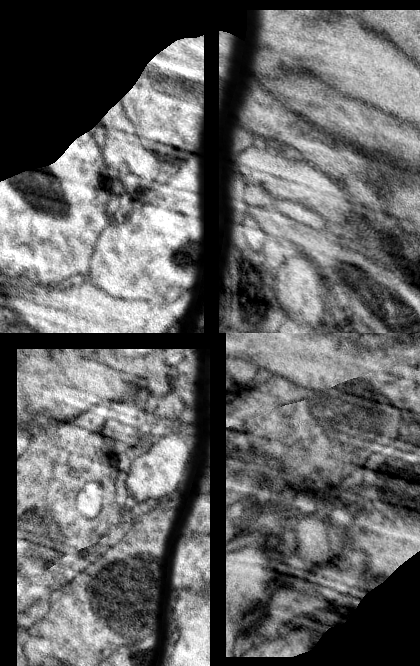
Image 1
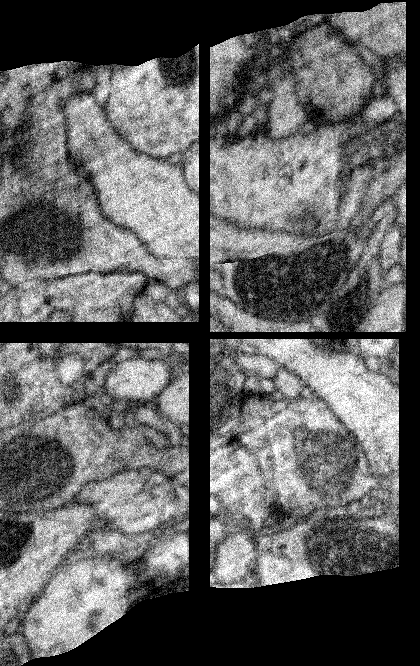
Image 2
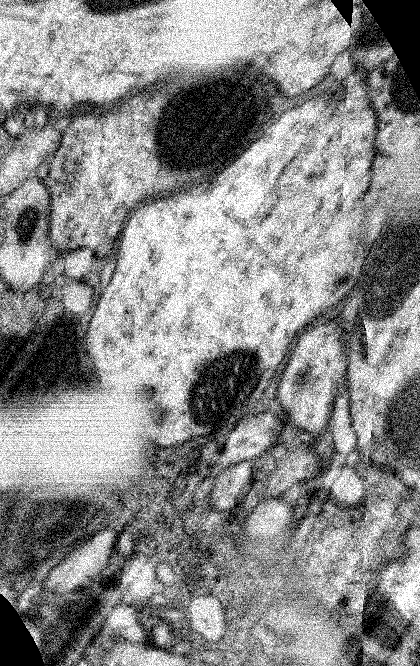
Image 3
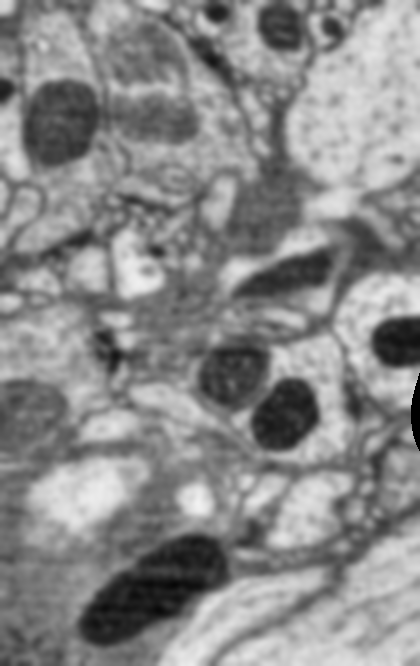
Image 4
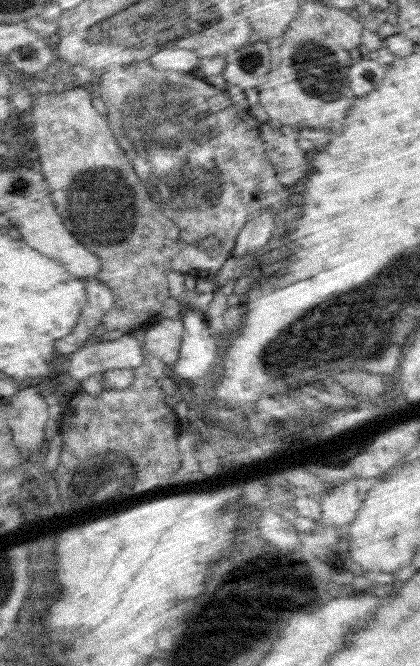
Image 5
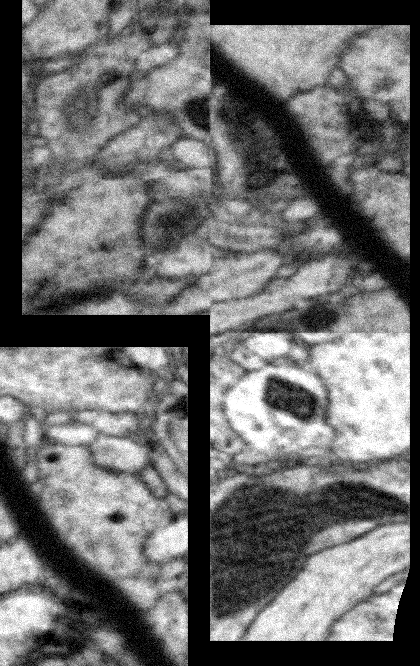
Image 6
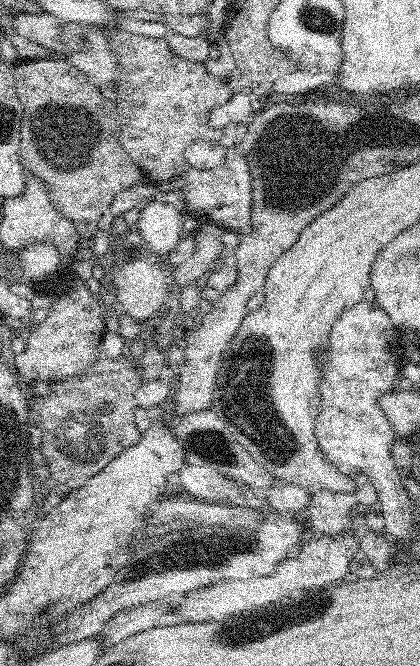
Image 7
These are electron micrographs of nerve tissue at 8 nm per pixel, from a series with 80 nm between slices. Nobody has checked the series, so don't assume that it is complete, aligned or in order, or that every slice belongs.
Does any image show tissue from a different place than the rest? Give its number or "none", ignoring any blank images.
3

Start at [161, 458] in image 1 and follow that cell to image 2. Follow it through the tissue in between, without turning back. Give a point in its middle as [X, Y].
[140, 379]

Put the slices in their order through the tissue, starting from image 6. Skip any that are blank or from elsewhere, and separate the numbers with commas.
6, 7, 2, 1, 4, 5

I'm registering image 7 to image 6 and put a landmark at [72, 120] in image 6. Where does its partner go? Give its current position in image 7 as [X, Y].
[76, 447]

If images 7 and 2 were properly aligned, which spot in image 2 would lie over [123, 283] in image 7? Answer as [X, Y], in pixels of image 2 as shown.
[180, 415]

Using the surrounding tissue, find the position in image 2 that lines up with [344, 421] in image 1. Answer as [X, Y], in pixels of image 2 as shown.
[318, 467]

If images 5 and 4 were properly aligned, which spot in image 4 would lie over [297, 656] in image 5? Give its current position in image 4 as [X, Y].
[198, 631]

